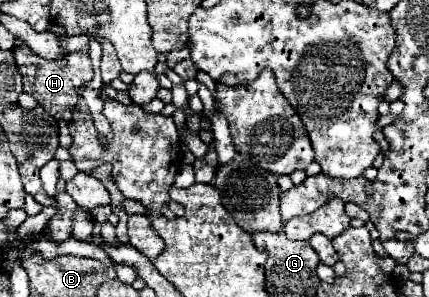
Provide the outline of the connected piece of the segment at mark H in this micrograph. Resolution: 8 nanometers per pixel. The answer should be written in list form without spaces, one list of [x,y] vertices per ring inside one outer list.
[[[18,46],[16,48],[16,64],[18,70],[22,74],[24,80],[24,92],[32,94],[36,98],[36,102],[40,106],[44,106],[44,110],[54,116],[56,120],[64,120],[64,122],[72,122],[72,114],[74,114],[74,106],[76,106],[76,90],[86,84],[88,80],[92,80],[92,64],[90,64],[90,54],[86,50],[74,52],[74,54],[66,54],[64,58],[56,58],[58,62],[48,62],[46,58],[40,58],[38,54],[32,54],[32,50],[28,50],[28,46]]]

